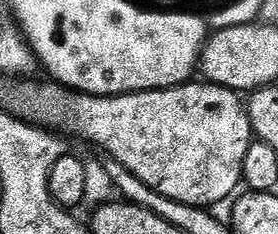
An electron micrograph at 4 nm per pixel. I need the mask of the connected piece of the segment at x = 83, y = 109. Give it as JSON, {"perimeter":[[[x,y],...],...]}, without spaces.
{"perimeter":[[[31,82],[22,83],[25,85],[21,88],[22,106],[19,109],[26,121],[48,126],[53,130],[66,128],[67,131],[90,140],[95,147],[106,152],[104,155],[108,159],[119,162],[119,166],[127,166],[127,170],[131,170],[131,174],[135,174],[139,182],[143,182],[160,196],[166,196],[180,204],[208,209],[213,206],[209,204],[217,204],[225,199],[228,201],[238,191],[237,183],[242,183],[243,162],[255,137],[246,101],[232,88],[208,82],[190,82],[174,88],[155,88],[151,92],[127,92],[124,96],[91,96],[88,92],[75,92],[55,82],[48,82],[40,88],[29,83]]]}

